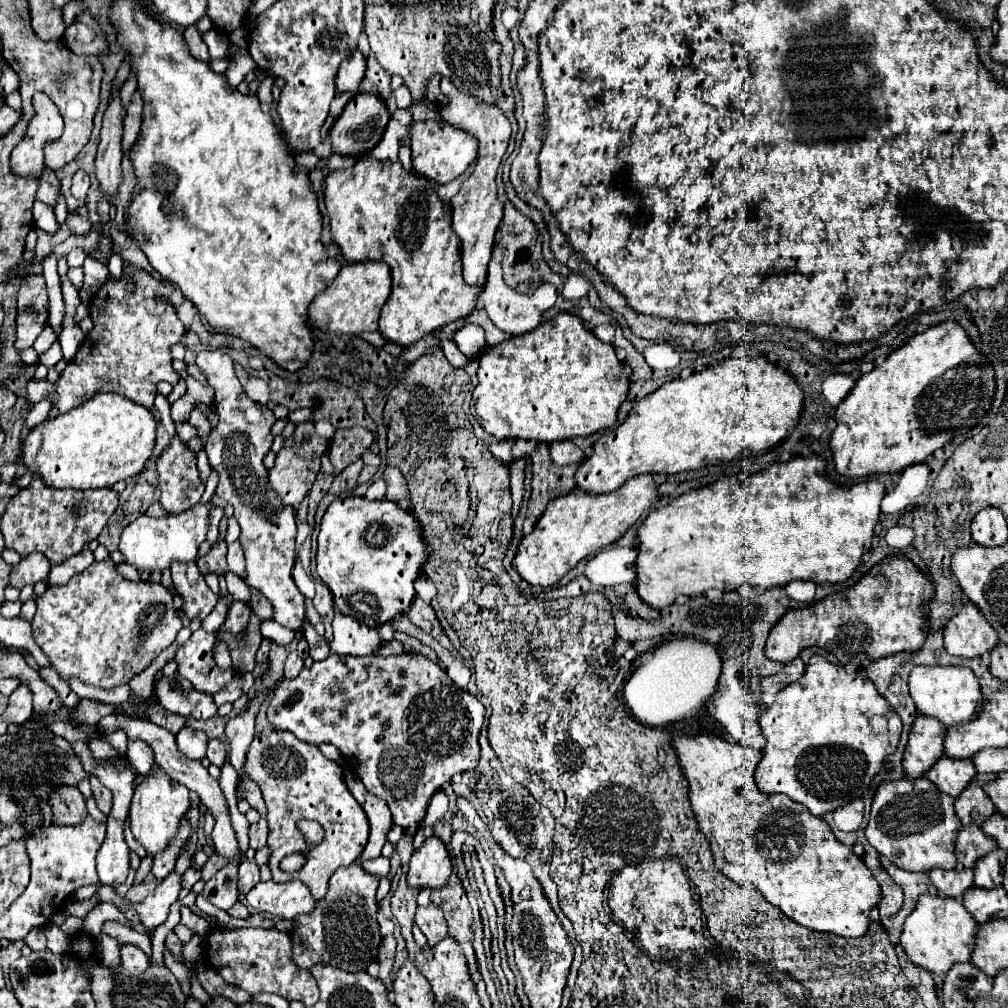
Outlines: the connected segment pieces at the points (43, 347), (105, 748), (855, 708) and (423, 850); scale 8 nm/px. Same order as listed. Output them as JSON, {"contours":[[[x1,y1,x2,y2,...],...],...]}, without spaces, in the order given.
{"contours":[[[47,321,45,323,45,329,41,331,41,335,37,337,37,341,35,341,35,345,33,345,33,349,37,351,37,353,43,353,43,351,47,351,55,341,57,341,59,337,57,337,57,333,55,333,55,329,51,327,51,323]],[[93,739,91,743,89,743,89,747,91,747,91,751,93,751,93,755,97,757,97,759,109,759,109,757,123,757,123,755,119,755,117,751,113,751,107,743,103,743,103,741,99,741,99,739]],[[821,655,809,659,807,669,797,683,791,683,777,693,775,703,759,715,759,727,767,745,755,771,757,787,763,793,783,793,803,803,811,815,817,817,861,797,881,769,883,759,895,751,901,735,899,715,891,709,887,699,879,695,873,681,861,677,857,671,847,671]],[[429,837,423,847,419,847,411,857,411,867,407,873,407,885,415,889,439,889,445,887,453,871,449,853,441,839]]]}

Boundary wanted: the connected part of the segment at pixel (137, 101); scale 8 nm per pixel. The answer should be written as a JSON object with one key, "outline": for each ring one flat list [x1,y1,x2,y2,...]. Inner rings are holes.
{"outline":[[139,91,133,95,133,101,127,109,127,115,125,115,125,121,123,121,123,153,129,153,129,149,133,147,137,135,139,135,139,129,141,129,141,95]]}

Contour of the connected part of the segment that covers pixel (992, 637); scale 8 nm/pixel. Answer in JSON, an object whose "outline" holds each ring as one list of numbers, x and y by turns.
{"outline":[[967,601,953,619,949,619,945,631,945,649,951,655,979,657,989,653,997,643,999,635,989,625,985,615,977,605]]}

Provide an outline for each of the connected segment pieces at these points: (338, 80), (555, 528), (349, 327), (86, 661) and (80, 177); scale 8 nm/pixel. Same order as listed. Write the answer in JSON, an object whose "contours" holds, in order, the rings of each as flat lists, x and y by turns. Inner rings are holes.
{"contours":[[[355,51,349,59,345,59,339,67,339,73,335,77,335,85,339,93,351,93,359,89,359,83,365,75,365,59,361,51]],[[653,475,631,477,617,491,607,495,561,495,549,501,541,519,535,523,533,533,521,539,513,567,529,585,547,589,555,585,567,571,571,571,581,559,595,555,599,549,617,541,657,499,659,495]],[[349,263,343,265,335,281,313,299,309,305,309,321,315,329,329,333,361,335,365,331,377,331,379,313,387,295,391,295,391,271,385,263]],[[105,559,95,561,83,573,73,575,67,585,49,587,37,597,37,613,31,621,31,629,35,643,49,657,51,667,63,681,75,677,91,687,113,689,129,683,131,677,141,673,163,649,167,649,183,629,183,623,175,615,171,593,161,583,131,583,115,571,111,559]],[[77,171,77,173,73,175,73,185,71,185,71,193,73,193,73,197,77,197,77,199,85,199,89,185,91,185,91,181,89,181,89,173,85,173,85,171]]]}

